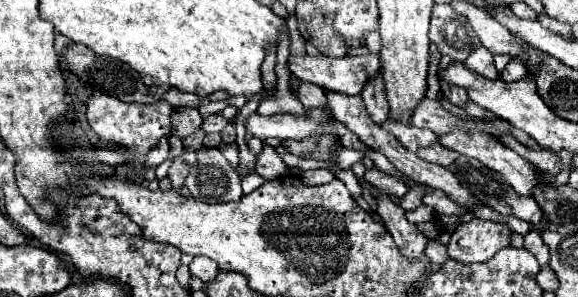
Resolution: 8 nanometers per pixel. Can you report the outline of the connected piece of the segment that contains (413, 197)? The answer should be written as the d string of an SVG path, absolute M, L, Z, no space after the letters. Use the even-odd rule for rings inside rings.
M413 186L413 188L409 188L409 192L401 198L401 202L399 202L399 206L403 208L403 210L413 210L413 208L417 208L417 206L421 206L423 204L423 196L425 196L425 192L427 192L427 186Z

